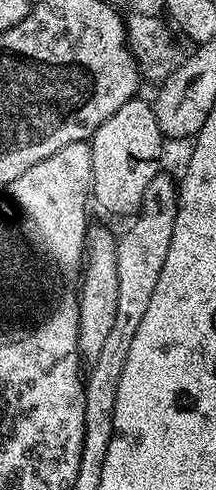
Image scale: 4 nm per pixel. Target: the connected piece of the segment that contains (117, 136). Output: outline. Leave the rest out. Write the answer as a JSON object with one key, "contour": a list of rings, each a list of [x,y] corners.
{"contour":[[[136,99],[113,111],[113,115],[109,115],[109,119],[97,127],[89,144],[93,151],[91,192],[94,204],[119,217],[130,218],[138,214],[145,187],[149,187],[149,179],[161,171],[159,156],[165,144],[164,135],[157,127],[152,102]]]}

